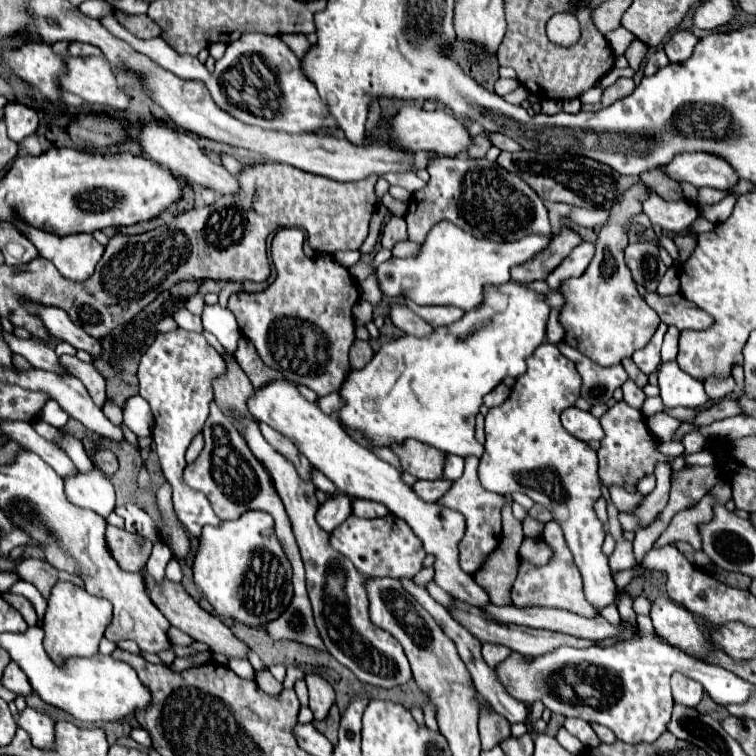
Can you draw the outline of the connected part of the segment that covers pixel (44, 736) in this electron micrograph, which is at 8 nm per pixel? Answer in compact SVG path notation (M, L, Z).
M26 707L22 713L18 713L18 717L20 717L18 725L30 733L34 747L40 747L40 749L50 749L52 747L54 721L50 717L46 717L44 713L38 713L30 707Z

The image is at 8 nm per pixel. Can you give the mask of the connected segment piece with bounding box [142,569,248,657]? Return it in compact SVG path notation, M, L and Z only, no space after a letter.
M146 569L142 571L142 575L144 575L144 583L146 583L146 587L148 587L148 597L156 603L158 611L162 611L162 615L164 615L176 629L188 633L188 635L194 637L196 641L202 641L202 643L210 645L210 649L212 649L214 653L220 653L220 655L224 655L224 657L246 657L246 651L248 651L246 643L242 643L240 639L236 639L236 637L232 635L232 631L230 631L218 617L214 617L214 615L210 615L208 611L204 611L204 609L184 591L182 583L172 583L172 581L168 581L168 579L164 579L162 583L158 583L158 581L154 581L154 579L146 573Z

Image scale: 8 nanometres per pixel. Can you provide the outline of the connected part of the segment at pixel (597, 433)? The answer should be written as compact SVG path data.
M568 407L562 411L562 425L564 429L574 435L580 441L592 441L592 439L602 439L604 431L600 427L600 421L592 417L588 411L580 411L576 407Z

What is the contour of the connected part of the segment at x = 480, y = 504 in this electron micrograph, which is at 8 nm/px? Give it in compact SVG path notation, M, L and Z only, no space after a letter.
M464 457L464 475L452 483L452 487L448 489L448 495L444 495L444 499L440 499L438 505L448 507L448 509L456 509L458 513L464 515L466 519L466 533L462 537L462 541L458 543L458 551L460 551L460 567L474 575L480 569L480 563L484 561L484 557L488 553L492 553L500 539L502 539L502 519L500 519L500 509L504 505L504 497L496 495L492 491L486 491L478 479L478 457Z

